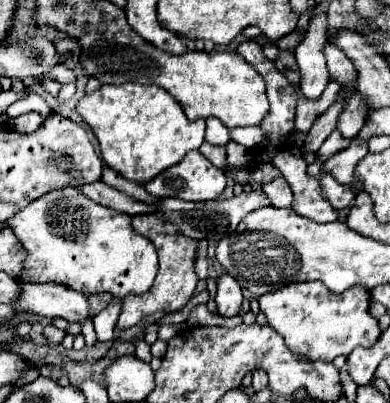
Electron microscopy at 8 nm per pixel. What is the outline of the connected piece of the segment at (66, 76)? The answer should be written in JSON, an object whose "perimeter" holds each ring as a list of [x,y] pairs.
{"perimeter":[[[60,64],[54,67],[52,72],[45,73],[42,77],[40,77],[40,80],[37,81],[45,79],[54,79],[62,84],[73,83],[76,80],[76,74],[73,70],[68,69],[64,65]]]}

